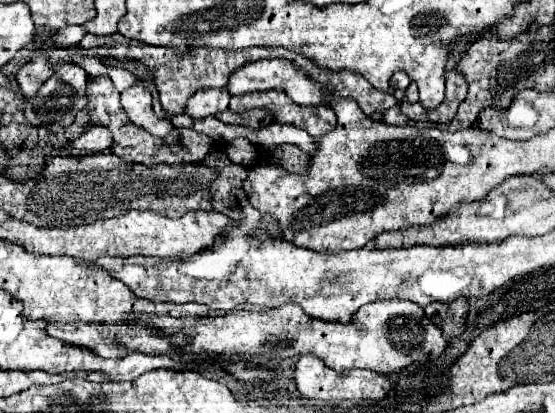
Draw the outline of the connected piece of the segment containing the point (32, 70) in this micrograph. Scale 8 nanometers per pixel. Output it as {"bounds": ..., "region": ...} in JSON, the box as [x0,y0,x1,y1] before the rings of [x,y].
{"bounds":[17,60,53,98],"region":[[[33,60],[33,62],[27,62],[19,72],[17,72],[17,78],[19,78],[19,84],[21,84],[21,92],[25,98],[33,98],[39,88],[49,80],[49,76],[53,74],[53,68],[47,60]]]}

